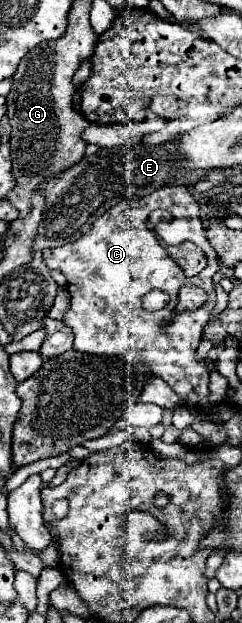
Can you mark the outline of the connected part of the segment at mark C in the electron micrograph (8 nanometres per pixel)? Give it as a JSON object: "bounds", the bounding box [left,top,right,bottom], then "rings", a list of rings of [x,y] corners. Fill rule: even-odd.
{"bounds":[42,184,220,412],"rings":[[[172,184],[164,190],[152,192],[142,200],[130,198],[118,202],[118,206],[96,218],[92,230],[80,240],[60,248],[44,250],[42,258],[50,270],[60,270],[68,280],[70,306],[62,322],[72,330],[76,350],[88,354],[119,356],[123,360],[128,358],[130,362],[137,361],[138,357],[148,364],[150,370],[154,370],[156,376],[168,382],[168,386],[182,398],[186,406],[212,412],[212,406],[208,406],[208,370],[204,362],[194,360],[194,352],[202,340],[202,328],[210,320],[210,308],[216,304],[212,276],[220,270],[218,258],[206,242],[204,232],[196,234],[196,246],[200,246],[208,264],[196,278],[184,280],[180,266],[168,256],[158,238],[146,228],[148,214],[156,208],[170,210],[172,218],[176,220],[200,218],[200,206],[192,198],[190,190],[184,184]],[[184,282],[204,288],[208,292],[208,304],[202,306],[204,310],[178,314],[170,326],[162,328],[160,320],[172,312],[174,302],[170,302],[164,310],[148,312],[142,308],[142,296],[150,290],[178,292]]]}

